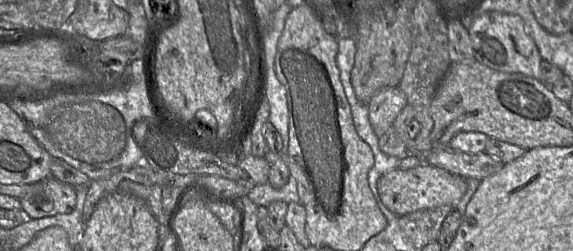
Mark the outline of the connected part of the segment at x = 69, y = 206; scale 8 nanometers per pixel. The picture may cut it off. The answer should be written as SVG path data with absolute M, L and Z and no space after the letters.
M48 177L31 184L30 191L19 199L21 210L31 219L69 214L76 205L75 188Z

